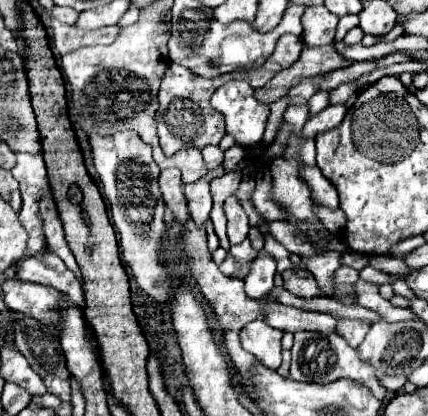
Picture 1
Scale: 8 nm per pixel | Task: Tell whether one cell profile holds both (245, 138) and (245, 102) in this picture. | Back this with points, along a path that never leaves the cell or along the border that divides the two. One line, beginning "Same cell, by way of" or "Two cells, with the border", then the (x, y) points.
Same cell, by way of (246, 120)

